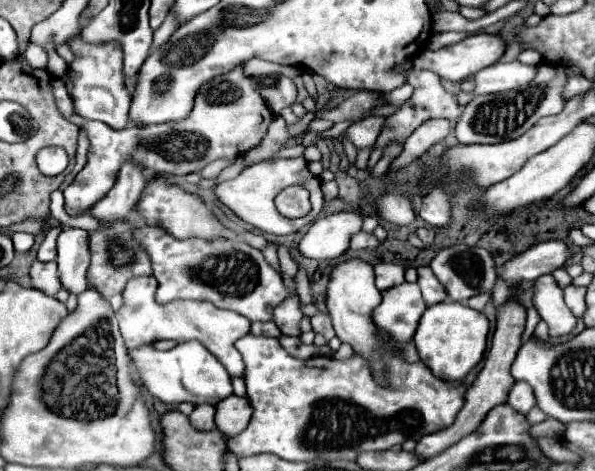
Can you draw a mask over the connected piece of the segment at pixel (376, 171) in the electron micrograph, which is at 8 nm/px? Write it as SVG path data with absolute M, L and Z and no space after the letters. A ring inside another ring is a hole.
M392 140L392 142L382 150L382 158L378 160L378 164L372 168L372 176L382 176L382 174L388 170L388 166L392 164L392 160L402 152L402 148L404 148L404 142L402 142L402 140Z

